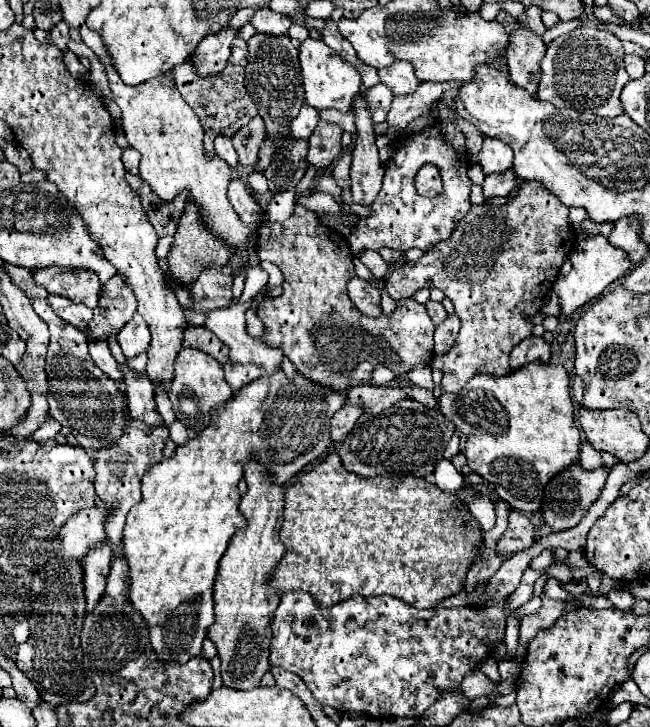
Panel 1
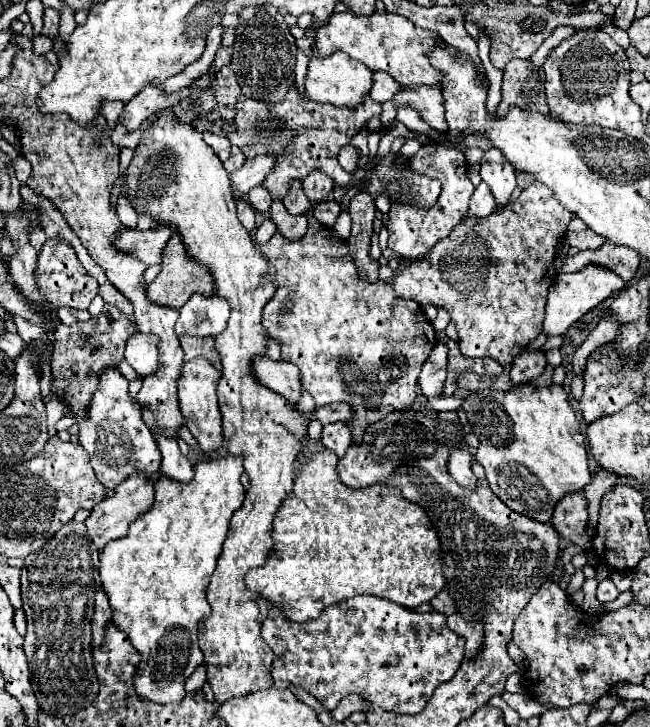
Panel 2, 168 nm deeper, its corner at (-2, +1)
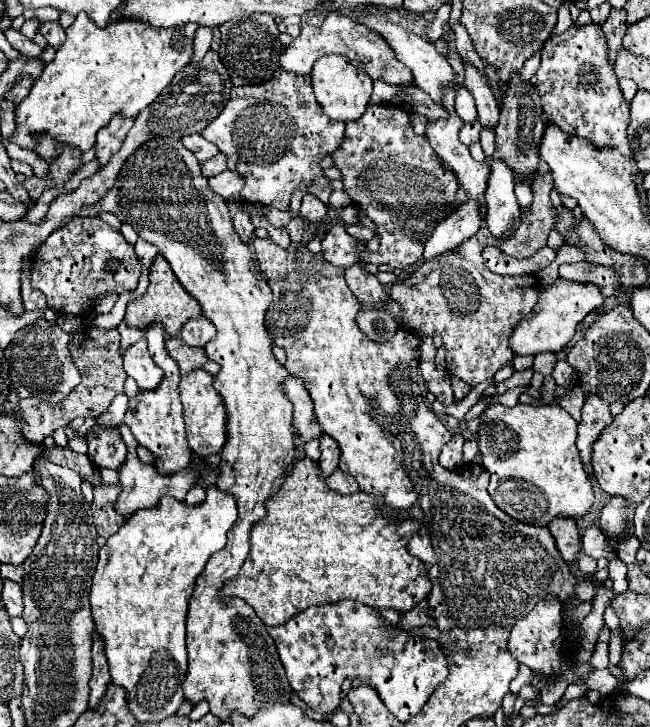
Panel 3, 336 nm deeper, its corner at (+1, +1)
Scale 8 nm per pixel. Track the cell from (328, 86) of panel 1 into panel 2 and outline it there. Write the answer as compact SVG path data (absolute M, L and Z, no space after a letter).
M336 51L328 57L316 57L310 55L308 73L306 73L306 97L316 103L330 103L330 105L346 105L356 107L356 103L362 101L362 97L372 87L372 71L368 67L362 67L356 59L350 59L346 53Z

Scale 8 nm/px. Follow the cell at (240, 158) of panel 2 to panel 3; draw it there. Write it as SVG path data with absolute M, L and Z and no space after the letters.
M215 155L213 159L201 163L201 175L207 177L207 179L219 175L219 173L225 171L225 169L227 169L227 159L225 159L223 155Z

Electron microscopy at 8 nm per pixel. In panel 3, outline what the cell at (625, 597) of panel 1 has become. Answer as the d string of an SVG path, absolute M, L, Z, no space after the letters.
M579 579L577 587L575 587L575 597L577 597L579 601L591 601L591 599L595 597L595 591L597 591L597 585L595 585L595 583Z

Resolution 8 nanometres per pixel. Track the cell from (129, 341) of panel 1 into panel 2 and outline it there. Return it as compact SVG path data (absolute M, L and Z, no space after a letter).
M134 333L126 341L126 361L136 369L138 375L146 377L158 367L158 341L150 333Z

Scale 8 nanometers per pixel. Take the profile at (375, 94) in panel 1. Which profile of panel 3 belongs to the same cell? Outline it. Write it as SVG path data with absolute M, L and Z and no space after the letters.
M277 71L267 83L233 87L231 97L223 111L203 129L203 137L217 145L219 153L227 157L227 169L239 173L245 179L245 185L239 193L235 193L229 203L263 203L265 207L275 207L287 211L291 205L291 195L297 187L307 187L307 193L319 197L323 203L329 201L331 189L329 181L323 177L319 161L333 153L343 141L345 123L335 123L323 115L319 103L315 103L311 77L309 75L291 75L285 71Z

